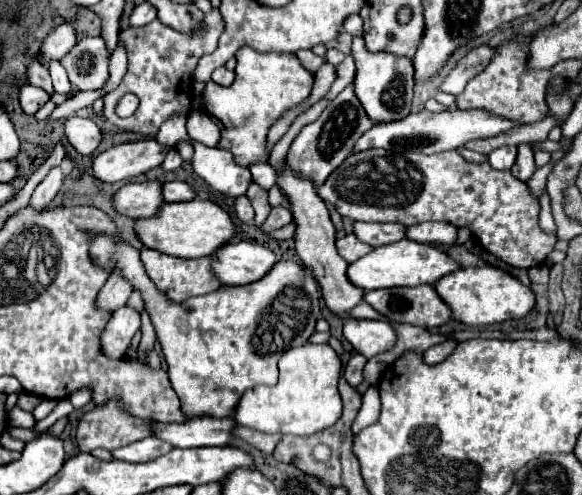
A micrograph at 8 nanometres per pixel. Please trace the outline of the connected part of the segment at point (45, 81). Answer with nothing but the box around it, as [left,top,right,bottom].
[28,60,54,94]

